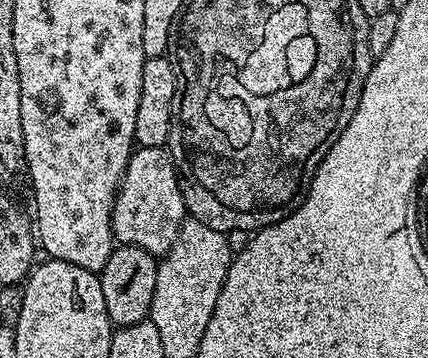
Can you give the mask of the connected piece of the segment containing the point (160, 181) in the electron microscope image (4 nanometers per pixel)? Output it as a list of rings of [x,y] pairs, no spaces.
[[[140,148],[132,151],[123,180],[119,184],[119,191],[115,193],[115,205],[111,211],[111,229],[119,244],[132,244],[143,248],[156,258],[162,258],[174,244],[188,215],[188,208],[183,198],[183,191],[179,185],[179,170],[175,167],[170,151],[162,148]]]

